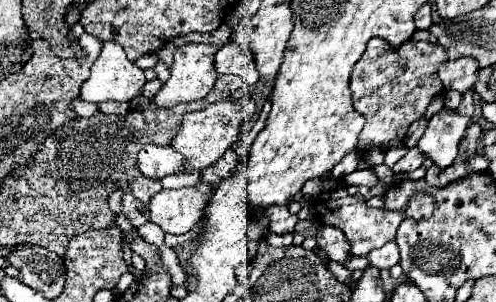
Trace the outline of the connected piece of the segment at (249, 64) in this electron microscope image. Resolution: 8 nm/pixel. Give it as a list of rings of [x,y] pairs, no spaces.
[[[227,43],[215,57],[217,73],[231,73],[247,79],[249,85],[259,81],[259,71],[255,67],[255,55],[247,51],[247,47],[239,47],[237,43]]]

